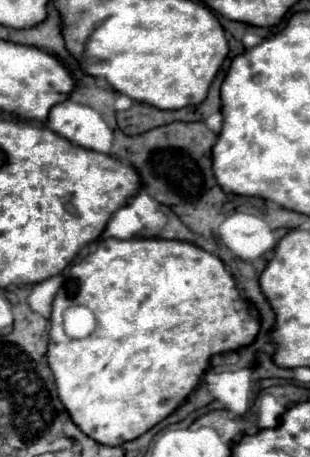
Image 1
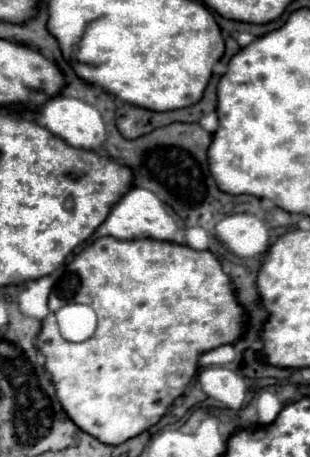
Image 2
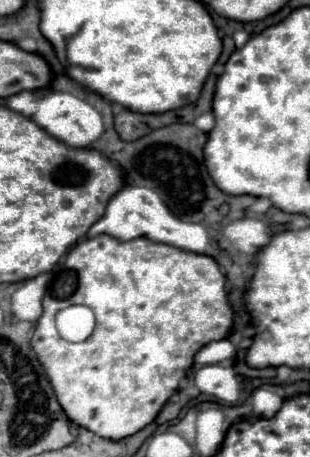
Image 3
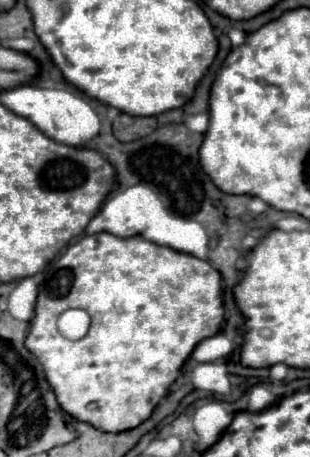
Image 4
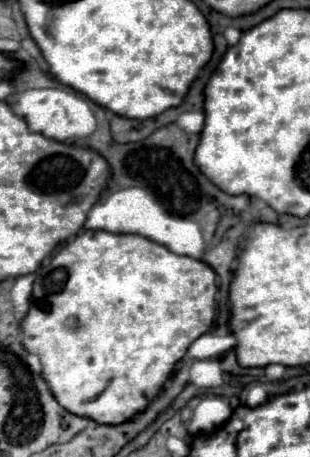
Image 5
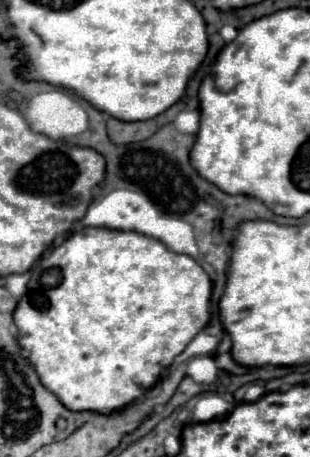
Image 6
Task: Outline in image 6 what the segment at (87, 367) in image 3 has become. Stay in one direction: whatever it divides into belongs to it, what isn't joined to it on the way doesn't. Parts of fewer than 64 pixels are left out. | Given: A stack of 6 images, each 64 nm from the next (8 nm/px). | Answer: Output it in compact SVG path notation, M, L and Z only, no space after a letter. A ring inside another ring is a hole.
M82 228L82 230L74 232L70 238L66 238L64 244L52 248L52 252L36 264L36 268L32 270L28 292L14 312L14 322L18 326L20 346L30 352L30 360L32 360L32 366L36 368L36 372L40 376L40 382L50 392L54 392L56 398L68 410L72 410L72 412L86 412L88 410L88 412L94 412L94 414L108 416L112 412L118 412L118 410L124 410L126 406L130 406L140 396L140 388L142 388L142 394L144 394L146 390L150 390L152 386L156 386L160 382L164 370L170 368L174 358L180 352L184 352L184 348L192 342L192 338L208 326L208 322L210 322L210 312L208 312L210 298L212 298L210 276L206 274L206 270L194 258L184 256L184 254L174 254L164 244L160 244L158 240L152 240L152 238L142 236L138 232L112 232L112 230L106 230L106 228ZM114 370L118 370L116 376L112 374Z

